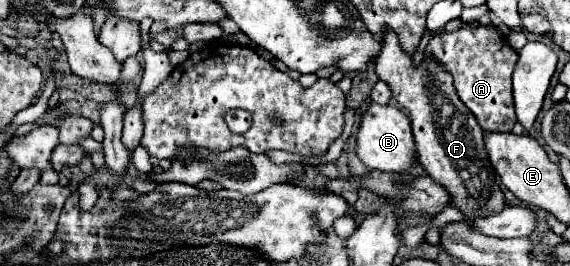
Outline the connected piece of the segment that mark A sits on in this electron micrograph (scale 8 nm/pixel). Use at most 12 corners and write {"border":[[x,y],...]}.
{"border":[[490,22],[437,33],[453,75],[483,131],[511,131],[517,51]]}

